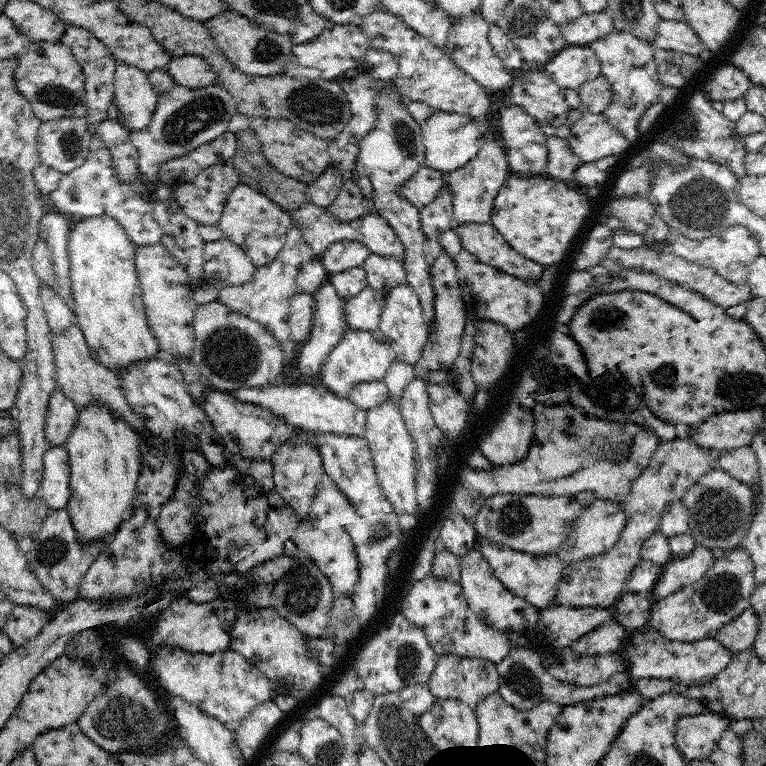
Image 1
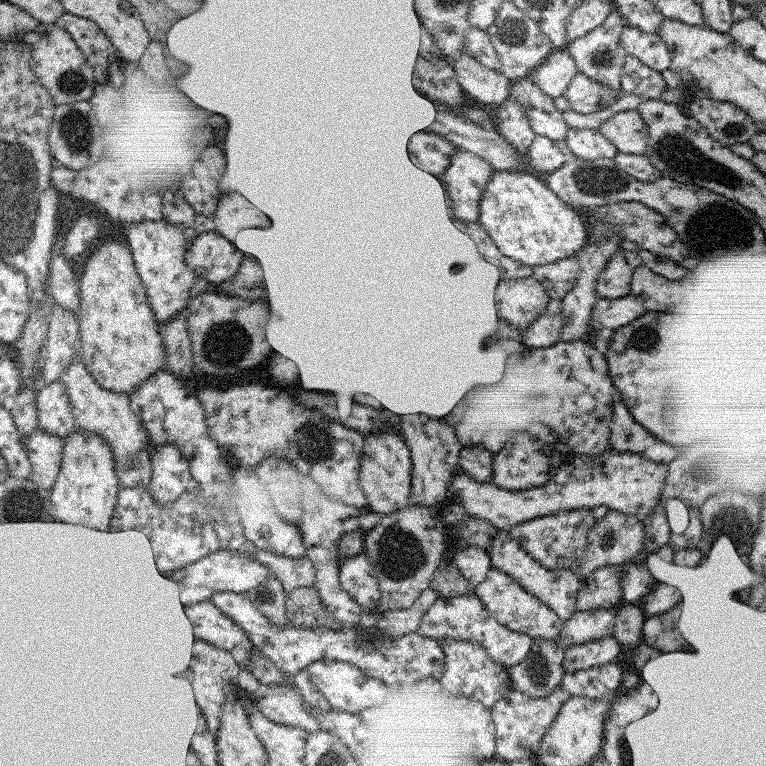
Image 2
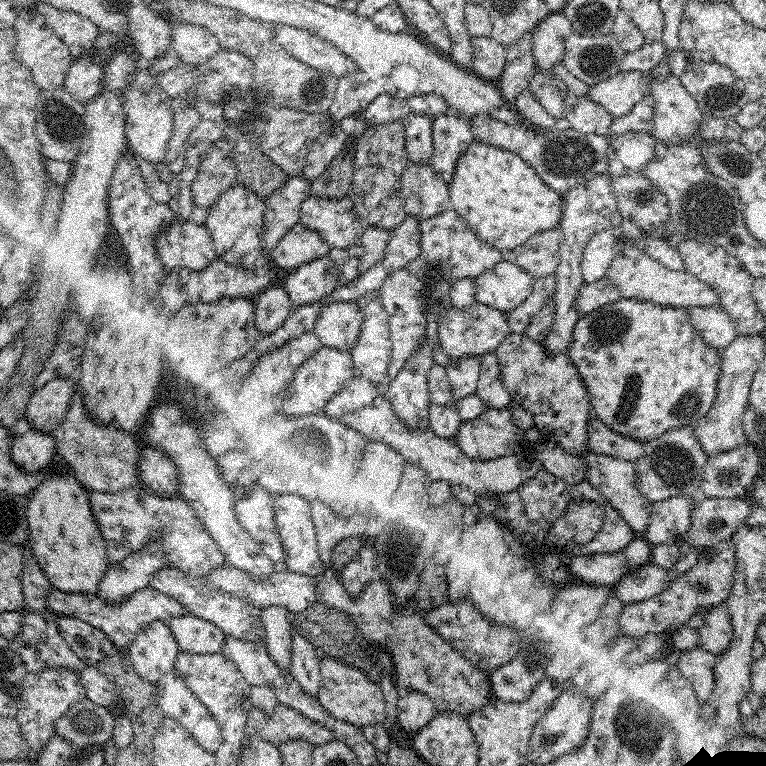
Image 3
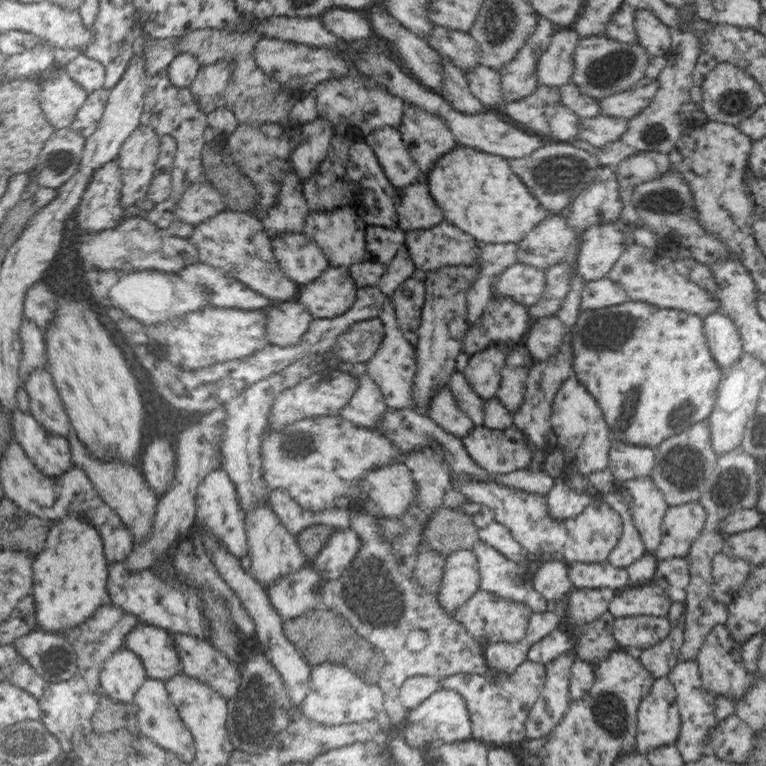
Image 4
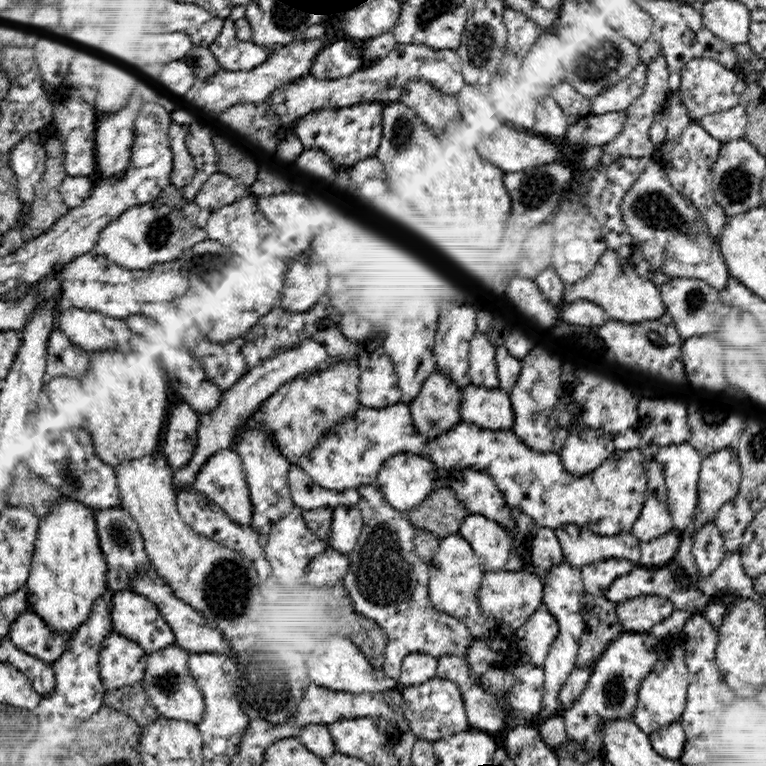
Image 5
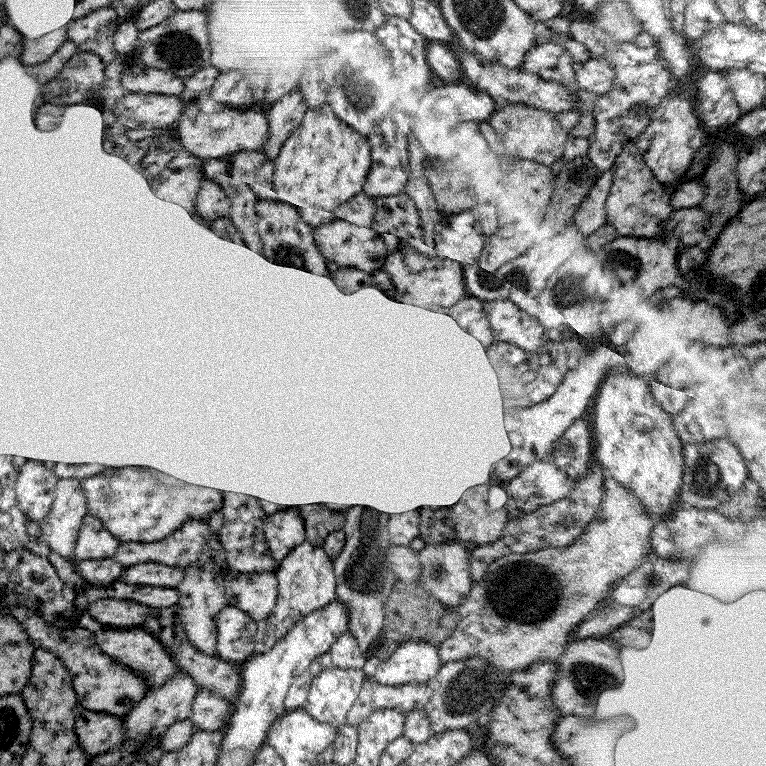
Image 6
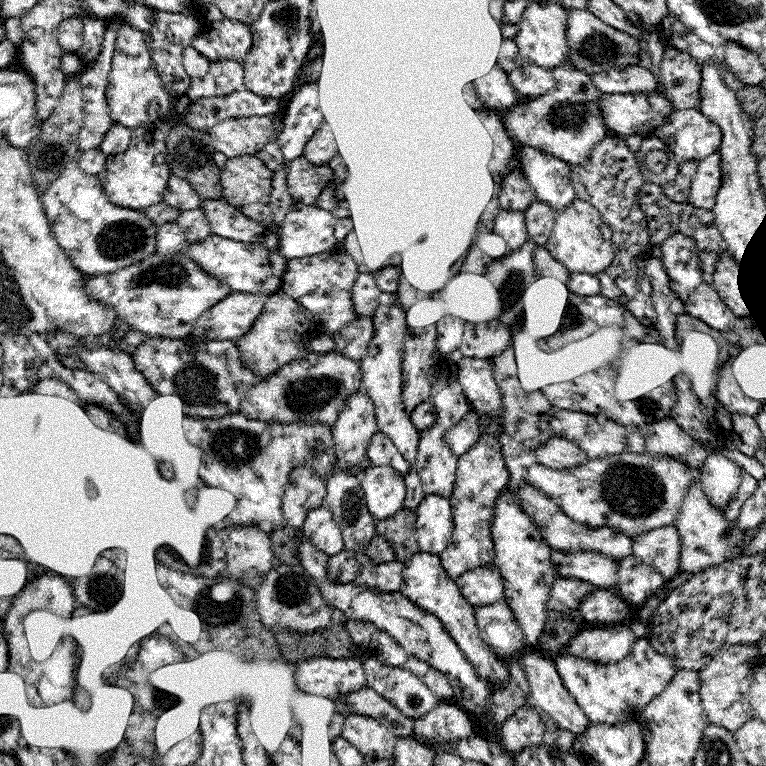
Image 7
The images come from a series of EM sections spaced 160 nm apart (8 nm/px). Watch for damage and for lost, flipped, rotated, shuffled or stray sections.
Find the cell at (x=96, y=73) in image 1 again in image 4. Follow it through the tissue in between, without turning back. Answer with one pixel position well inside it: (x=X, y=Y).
(x=88, y=72)

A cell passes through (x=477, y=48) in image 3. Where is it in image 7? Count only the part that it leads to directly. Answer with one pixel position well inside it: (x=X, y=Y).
(x=492, y=82)

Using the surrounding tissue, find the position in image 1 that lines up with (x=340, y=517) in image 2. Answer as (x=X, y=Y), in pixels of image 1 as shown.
(x=372, y=525)

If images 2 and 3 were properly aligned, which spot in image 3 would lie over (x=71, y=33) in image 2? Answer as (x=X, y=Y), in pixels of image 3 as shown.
(x=52, y=25)

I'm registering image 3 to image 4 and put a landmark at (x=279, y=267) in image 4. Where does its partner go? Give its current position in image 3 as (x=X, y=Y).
(x=266, y=248)

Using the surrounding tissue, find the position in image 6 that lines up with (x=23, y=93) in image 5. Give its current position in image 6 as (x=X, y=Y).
(x=765, y=128)

